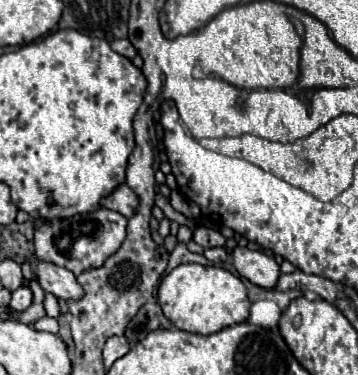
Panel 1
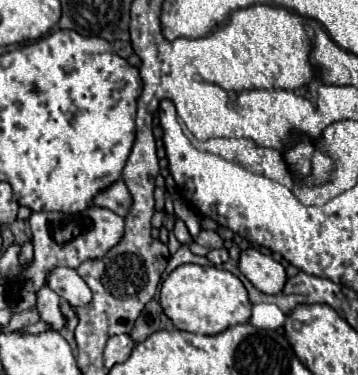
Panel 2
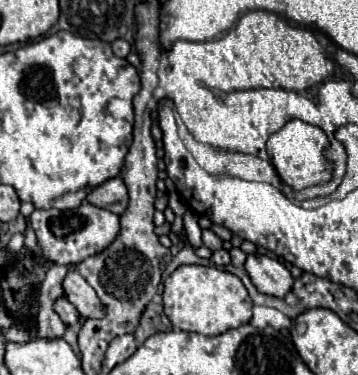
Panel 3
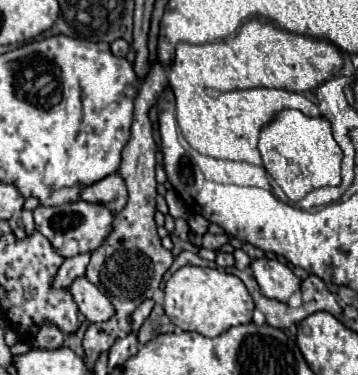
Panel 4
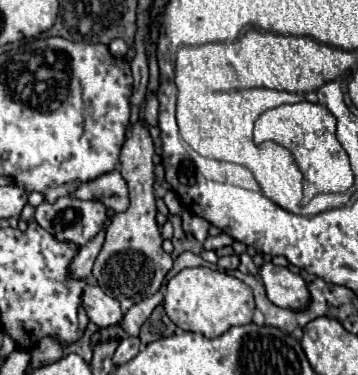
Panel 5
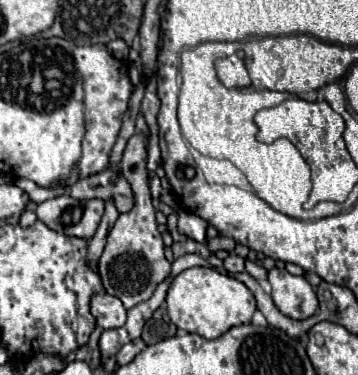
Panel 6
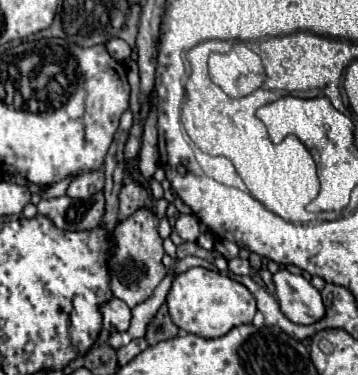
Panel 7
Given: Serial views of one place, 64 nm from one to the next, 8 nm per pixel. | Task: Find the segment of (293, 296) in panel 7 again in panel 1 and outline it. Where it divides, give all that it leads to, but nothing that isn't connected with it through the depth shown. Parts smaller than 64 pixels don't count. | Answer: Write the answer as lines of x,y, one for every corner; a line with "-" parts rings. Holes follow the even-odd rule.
250,248
234,250
234,268
238,270
240,276
248,278
252,284
264,290
276,288
280,278
280,266
276,264
276,260

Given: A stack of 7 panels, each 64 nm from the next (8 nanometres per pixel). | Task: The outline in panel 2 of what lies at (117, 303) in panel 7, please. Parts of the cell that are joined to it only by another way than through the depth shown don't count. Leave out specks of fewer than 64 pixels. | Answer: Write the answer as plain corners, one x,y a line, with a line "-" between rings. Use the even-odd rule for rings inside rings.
54,268
48,278
48,286
60,294
66,302
70,302
74,308
86,306
92,300
92,290
88,284
78,276
72,268

